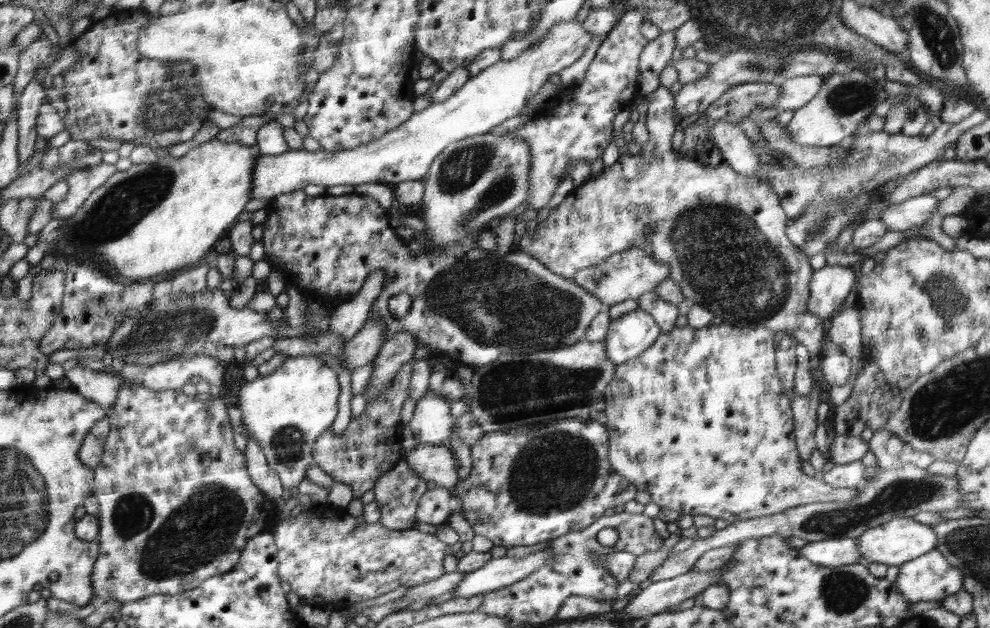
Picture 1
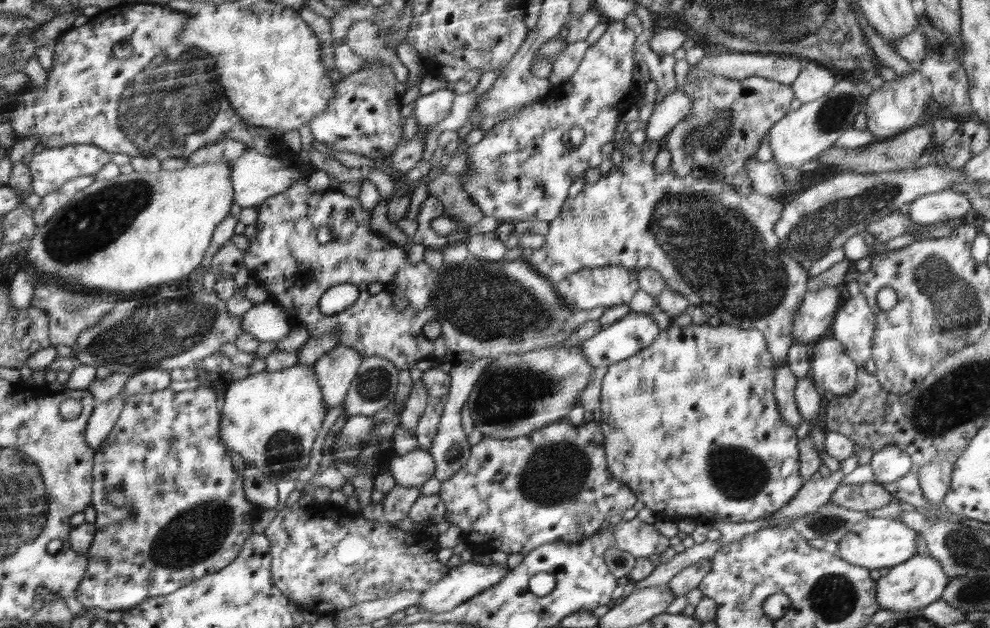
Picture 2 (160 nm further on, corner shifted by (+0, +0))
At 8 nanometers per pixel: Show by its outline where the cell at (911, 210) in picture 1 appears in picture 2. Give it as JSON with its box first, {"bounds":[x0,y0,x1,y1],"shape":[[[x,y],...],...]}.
{"bounds":[906,188,972,226],"shape":[[[948,188],[920,195],[908,204],[906,212],[912,224],[927,226],[947,219],[964,220],[972,209],[972,203],[966,195]]]}

